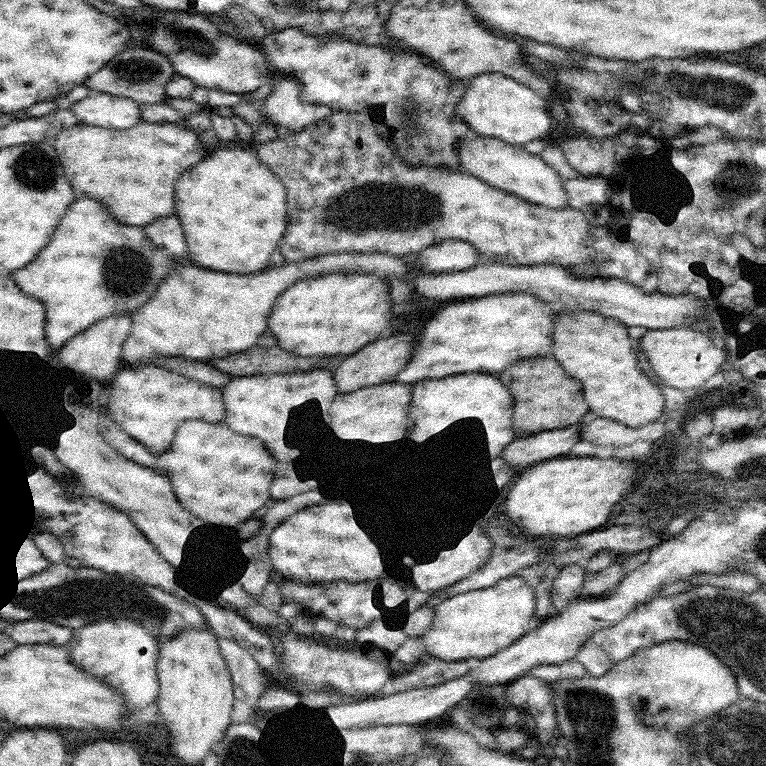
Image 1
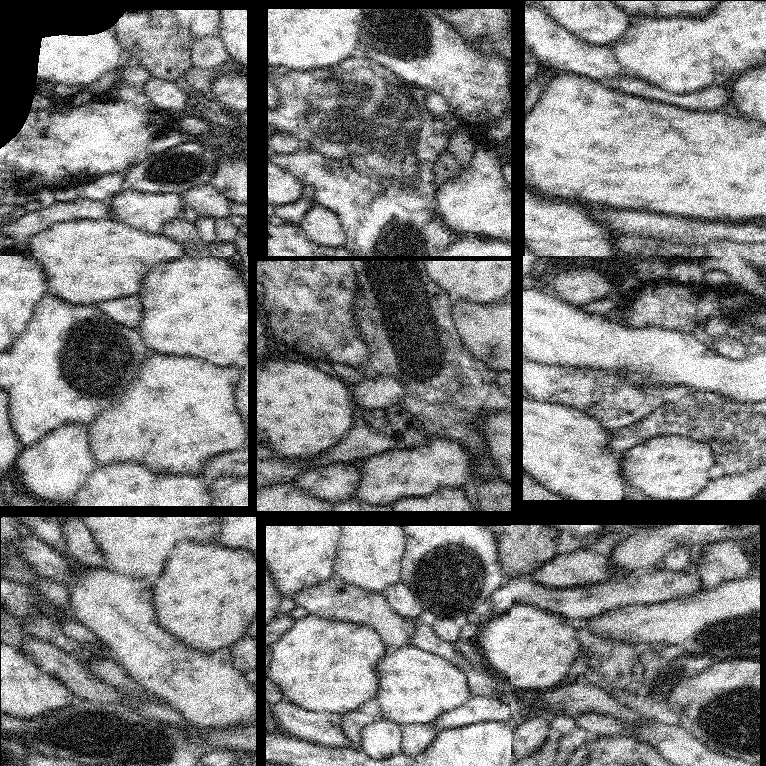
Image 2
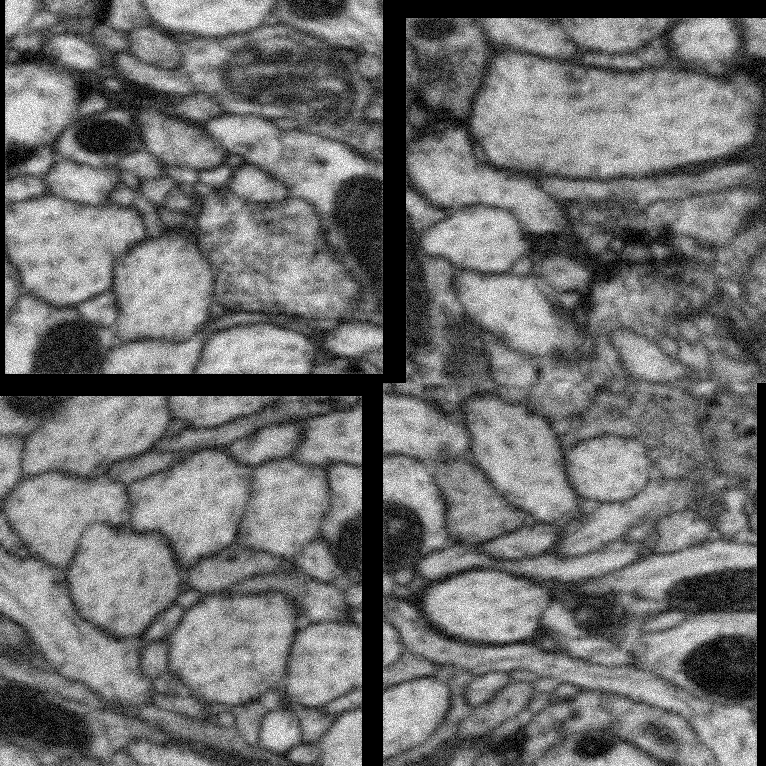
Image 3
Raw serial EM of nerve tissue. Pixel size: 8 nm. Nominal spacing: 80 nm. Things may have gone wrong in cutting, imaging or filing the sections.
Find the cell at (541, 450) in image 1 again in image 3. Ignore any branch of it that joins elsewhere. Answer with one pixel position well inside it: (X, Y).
(530, 541)

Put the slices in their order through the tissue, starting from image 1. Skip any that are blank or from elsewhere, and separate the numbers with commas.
1, 3, 2

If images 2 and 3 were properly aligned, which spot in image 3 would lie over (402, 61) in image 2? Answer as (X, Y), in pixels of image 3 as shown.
(328, 27)

